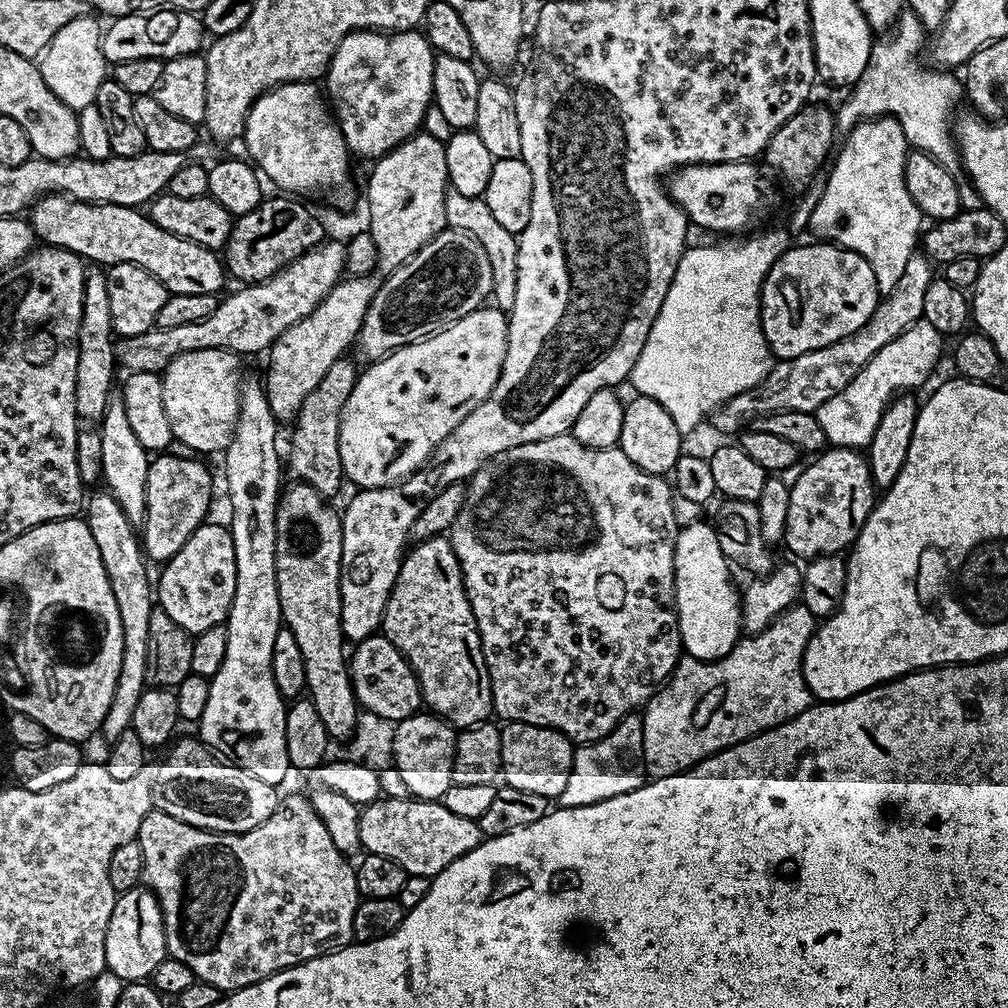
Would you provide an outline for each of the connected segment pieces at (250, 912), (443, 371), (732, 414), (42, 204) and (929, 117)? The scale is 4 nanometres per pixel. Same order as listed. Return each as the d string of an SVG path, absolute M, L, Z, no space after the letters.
M307 795L288 796L285 800L283 797L277 803L274 814L270 814L266 822L254 826L254 830L249 832L208 832L204 828L190 826L178 818L170 818L170 814L153 810L146 814L146 818L142 818L138 839L144 859L143 883L151 888L160 903L164 933L168 943L168 956L178 962L186 962L186 966L190 966L190 970L196 975L197 981L219 988L221 993L237 992L239 988L269 980L271 976L282 970L305 964L308 960L325 956L328 952L335 952L336 949L345 948L347 944L353 943L354 910L359 906L362 897L359 892L350 890L349 857L342 855L338 846L334 846L325 824L322 823L322 818L318 818Z
M495 306L475 308L449 328L443 328L424 340L402 346L396 352L369 363L359 373L354 390L342 410L340 453L344 479L357 489L381 488L399 484L425 464L442 438L488 397L498 380L508 341L508 318Z
M913 254L910 262L906 262L906 271L902 273L902 278L898 278L898 286L887 289L874 314L857 332L830 346L798 354L798 358L773 363L761 384L720 405L712 413L710 424L720 432L739 433L740 420L751 422L757 416L769 416L772 412L815 412L822 406L822 402L841 392L864 369L866 362L870 362L870 358L874 358L874 354L882 350L882 346L898 338L910 325L919 322L924 315L922 306L926 299L926 289L934 278L932 268L934 269L933 261L927 256Z
M49 194L41 196L35 204L31 205L31 212L30 223L33 232L36 233L37 241L53 248L70 250L75 256L96 266L111 266L122 262L142 266L142 270L154 274L154 278L158 278L158 282L162 282L162 286L166 286L173 296L178 294L216 296L224 280L226 281L226 269L221 257L213 249L190 242L186 238L178 238L162 230L140 208L127 208L117 204L91 204L85 200L73 200L71 196L63 194Z
M907 10L901 12L896 19L894 27L887 38L880 38L872 45L872 53L866 62L866 70L862 70L860 79L851 89L852 97L838 108L838 128L841 133L847 134L861 118L871 118L881 114L892 116L902 126L909 145L917 152L930 154L942 167L950 173L961 171L960 153L956 146L954 135L954 117L957 115L956 103L962 100L962 92L956 89L955 75L944 70L932 70L936 72L920 72L920 60L916 55L926 48L926 29L914 13Z

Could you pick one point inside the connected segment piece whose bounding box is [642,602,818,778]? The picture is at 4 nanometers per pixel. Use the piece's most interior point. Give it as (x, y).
(705, 705)

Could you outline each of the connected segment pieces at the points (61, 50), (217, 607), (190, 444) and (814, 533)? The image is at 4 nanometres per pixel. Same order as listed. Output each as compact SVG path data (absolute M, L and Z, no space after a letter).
M89 14L74 18L74 22L62 26L62 30L58 30L54 38L50 38L35 61L36 69L42 74L42 82L46 82L52 93L75 113L95 104L98 86L102 86L106 78L106 61L102 54L102 24L95 18L97 19L95 15Z
M205 522L163 565L158 576L158 604L189 634L210 630L210 626L224 624L234 602L236 567L234 566L234 538L227 527Z
M223 348L222 350L190 350L190 354L178 354L178 358L174 358L174 362L170 362L170 366L162 374L162 402L166 402L166 418L170 418L170 426L172 427L173 437L177 441L180 440L188 449L196 454L204 454L200 452L216 452L216 454L223 453L227 448L232 435L236 429L236 420L238 419L238 412L240 410L240 386L242 383L242 375L240 376L240 360L241 357L234 352L228 352Z
M825 447L813 464L799 469L800 477L790 484L790 510L782 541L801 561L815 556L834 556L851 549L874 507L874 485L868 458L855 448Z

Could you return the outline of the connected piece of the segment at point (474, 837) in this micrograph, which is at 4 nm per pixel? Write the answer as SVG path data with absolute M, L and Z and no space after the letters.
M381 798L372 804L363 805L360 809L360 847L367 855L391 858L393 862L398 862L409 876L434 877L450 862L462 858L470 850L474 850L480 845L482 833L480 825L470 818L462 818L458 814L453 814L451 810L446 810L442 802L434 800L390 800Z

